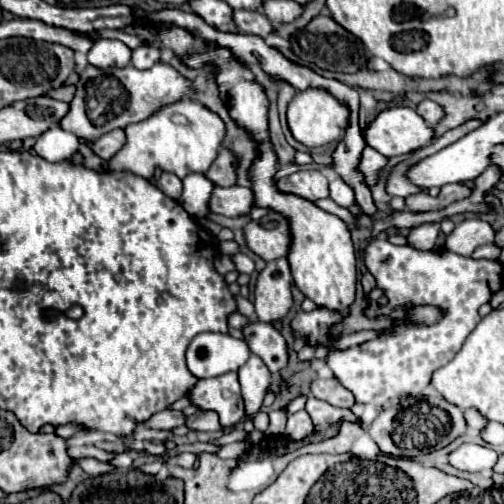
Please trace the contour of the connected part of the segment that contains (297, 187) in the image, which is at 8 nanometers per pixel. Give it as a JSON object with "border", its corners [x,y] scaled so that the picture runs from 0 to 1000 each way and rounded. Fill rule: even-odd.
{"border":[[[597,337],[554,357],[550,377],[605,397],[629,397],[653,389],[653,361],[633,337]]]}

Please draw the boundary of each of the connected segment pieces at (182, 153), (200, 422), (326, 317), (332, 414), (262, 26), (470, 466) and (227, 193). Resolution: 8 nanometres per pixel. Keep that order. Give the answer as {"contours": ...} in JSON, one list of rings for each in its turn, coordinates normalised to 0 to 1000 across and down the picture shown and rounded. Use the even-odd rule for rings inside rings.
{"contours":[[[[359,198],[355,206],[319,214],[315,222],[308,222],[308,230],[276,246],[256,246],[248,262],[252,286],[216,317],[216,337],[244,337],[296,357],[308,333],[351,345],[355,353],[367,353],[379,341],[411,341],[435,306],[450,258],[435,226],[419,222],[415,214],[387,198]],[[347,226],[363,226],[375,238],[375,246],[371,250],[351,246]]],[[[419,813],[387,817],[383,825],[375,825],[371,841],[375,841],[379,853],[395,853],[395,857],[427,857],[427,853],[438,849],[431,817],[419,817]]],[[[625,611],[621,619],[593,619],[581,635],[581,659],[589,667],[601,667],[617,679],[637,679],[637,683],[653,683],[657,675],[649,671],[653,647],[665,643],[669,635],[677,635],[673,619],[657,619],[649,611]]],[[[613,786],[613,794],[609,794],[609,817],[613,817],[621,841],[641,845],[641,849],[657,845],[657,841],[677,841],[677,837],[704,837],[704,841],[716,841],[724,849],[716,829],[708,829],[696,813],[657,806],[653,798],[621,790],[621,786]]],[[[466,20],[466,52],[478,63],[510,67],[518,75],[530,75],[546,60],[538,40],[522,24],[498,24],[498,20]]],[[[919,881],[891,905],[891,921],[923,937],[954,937],[954,933],[978,929],[986,917],[986,905],[990,901],[970,885]]],[[[431,369],[415,401],[423,425],[442,425],[454,433],[490,429],[502,409],[506,409],[502,377],[486,369],[454,369],[454,373]]]]}

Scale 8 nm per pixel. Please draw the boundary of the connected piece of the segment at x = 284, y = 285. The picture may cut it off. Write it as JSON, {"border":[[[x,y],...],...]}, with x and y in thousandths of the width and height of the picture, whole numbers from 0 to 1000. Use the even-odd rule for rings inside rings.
{"border":[[[569,512],[530,520],[506,567],[506,619],[518,639],[558,635],[581,607],[577,540]]]}

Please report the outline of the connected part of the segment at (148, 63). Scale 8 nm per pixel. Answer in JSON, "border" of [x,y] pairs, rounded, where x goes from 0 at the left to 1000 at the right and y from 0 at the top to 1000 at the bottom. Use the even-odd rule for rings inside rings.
{"border":[[[308,87],[304,91],[280,91],[280,95],[264,99],[260,127],[276,139],[288,139],[288,135],[300,135],[304,127],[312,127],[315,111],[319,111],[319,99]]]}

